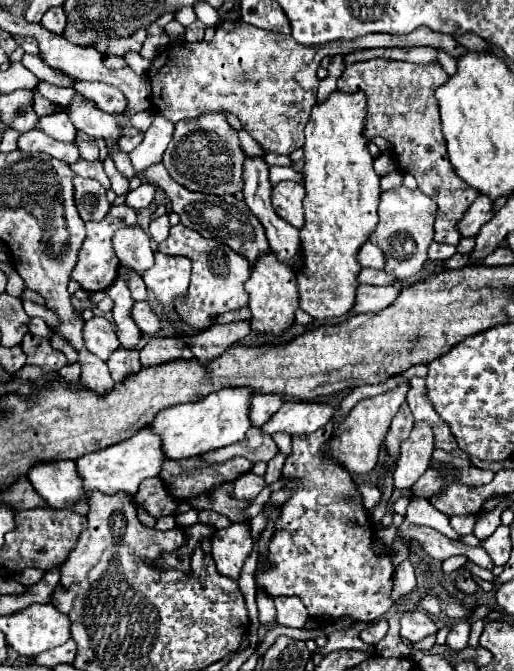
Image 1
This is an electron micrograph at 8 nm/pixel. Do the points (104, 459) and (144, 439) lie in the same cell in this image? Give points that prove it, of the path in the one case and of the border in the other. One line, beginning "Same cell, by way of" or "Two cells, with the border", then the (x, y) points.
Same cell, by way of (123, 446)

